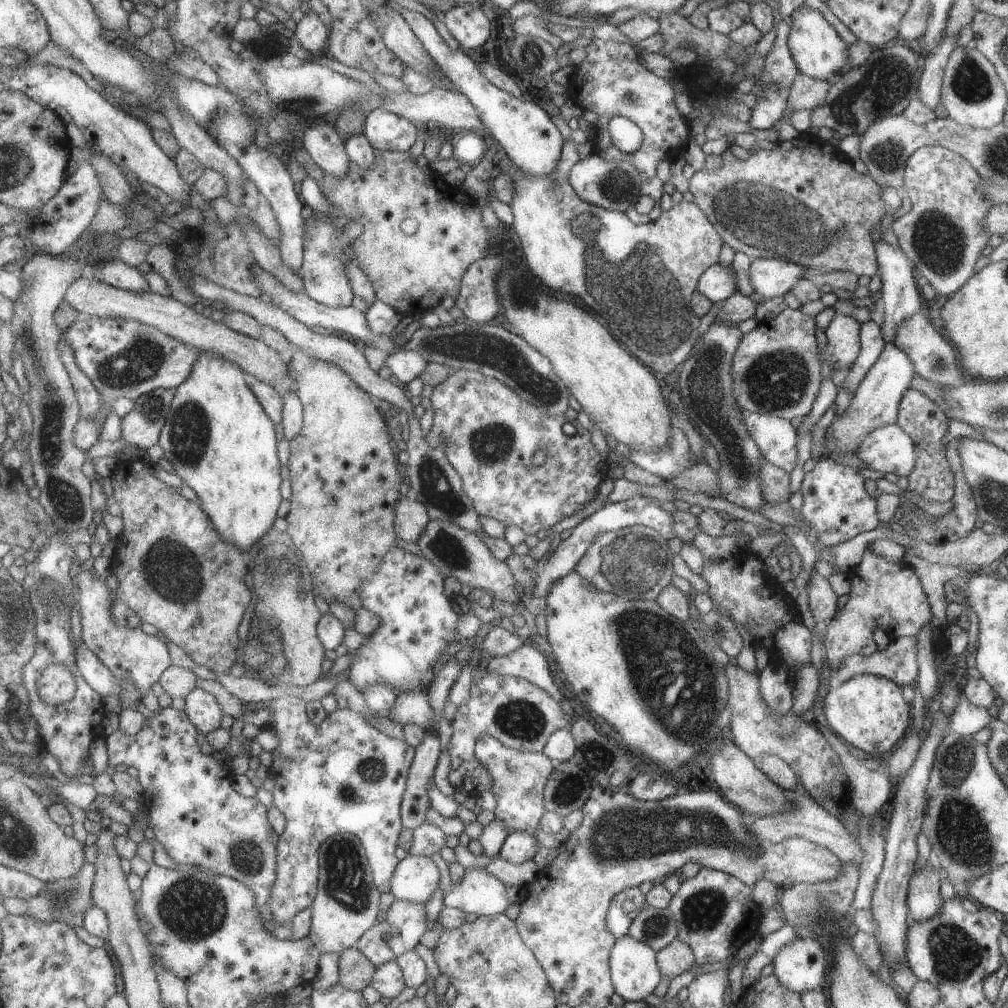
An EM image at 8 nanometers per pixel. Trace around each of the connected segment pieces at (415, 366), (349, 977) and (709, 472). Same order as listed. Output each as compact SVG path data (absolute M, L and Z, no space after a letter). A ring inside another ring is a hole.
M401 349L389 354L387 366L392 372L392 378L404 387L408 387L415 379L427 370L429 362L419 351Z
M349 949L340 955L340 983L352 991L365 990L376 978L376 967L361 949Z
M699 462L688 469L682 470L677 476L666 481L681 490L701 492L707 496L720 496L720 482L716 470L705 462Z

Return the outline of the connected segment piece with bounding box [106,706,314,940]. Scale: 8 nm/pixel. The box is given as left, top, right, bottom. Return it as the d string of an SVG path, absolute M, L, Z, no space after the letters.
M172 707L163 708L156 716L148 715L147 724L135 736L129 736L121 730L108 738L107 754L110 766L126 764L139 772L144 786L144 804L150 811L150 837L157 839L170 858L183 866L193 864L193 868L209 868L214 874L236 878L249 885L256 894L257 904L264 916L266 927L277 937L287 940L299 940L310 936L312 931L313 907L299 912L289 922L279 924L274 919L272 906L272 888L277 880L277 842L279 834L271 827L267 818L267 806L255 798L239 794L235 787L235 776L223 770L212 755L206 755L197 742L201 733L189 718L186 710Z

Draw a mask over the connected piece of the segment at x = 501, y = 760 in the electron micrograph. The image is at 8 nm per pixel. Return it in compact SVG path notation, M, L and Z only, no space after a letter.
M489 735L481 736L479 742L476 744L475 753L481 764L484 764L488 768L495 781L491 790L497 800L495 818L504 822L505 828L508 828L510 834L521 831L535 836L540 830L541 819L544 818L547 811L545 802L546 786L553 771L555 771L557 763L551 757L548 757L544 751L520 751L512 749Z

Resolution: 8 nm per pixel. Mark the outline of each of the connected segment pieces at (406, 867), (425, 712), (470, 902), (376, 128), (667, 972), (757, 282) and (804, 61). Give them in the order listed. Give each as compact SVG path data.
M411 855L401 860L392 882L392 893L401 900L426 905L439 888L441 870L427 855Z
M408 692L397 697L390 710L390 716L396 723L417 722L425 730L434 725L435 711L430 703L430 692Z
M469 867L465 870L460 883L455 883L446 892L444 903L447 907L455 907L469 914L473 912L477 917L491 916L505 912L509 908L509 894L507 886L494 874L491 874L486 867Z
M376 108L366 118L365 134L376 150L410 151L417 142L421 126L400 114Z
M677 938L656 952L656 963L663 980L670 980L696 965L689 946Z
M770 258L752 259L748 271L754 292L770 299L790 292L799 279L803 279L805 269L799 262Z
M802 4L790 13L790 29L788 48L799 73L815 77L819 80L829 80L841 74L842 66L847 62L846 44L841 42L837 33L825 18L815 9Z

